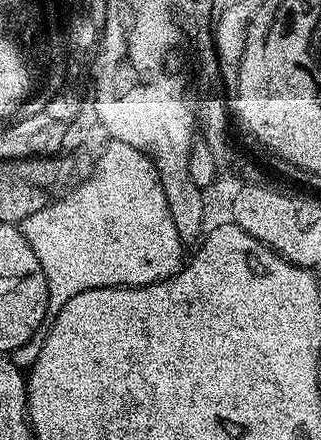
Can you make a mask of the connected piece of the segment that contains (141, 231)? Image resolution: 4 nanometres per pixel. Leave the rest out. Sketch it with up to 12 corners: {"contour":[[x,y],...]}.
{"contour":[[111,144],[22,226],[49,314],[153,285],[185,246],[160,172]]}

